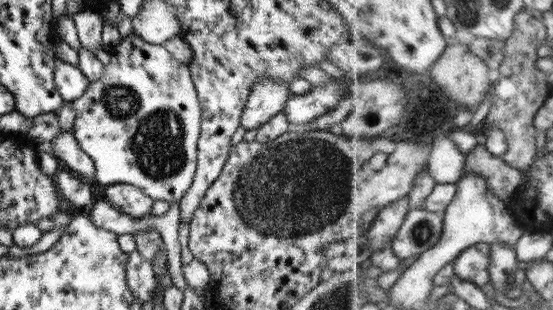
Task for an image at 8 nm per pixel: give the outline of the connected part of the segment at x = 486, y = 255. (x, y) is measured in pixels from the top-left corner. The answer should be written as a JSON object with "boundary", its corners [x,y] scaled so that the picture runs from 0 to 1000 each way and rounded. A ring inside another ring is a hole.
{"boundary":[[[864,784],[848,797],[825,842],[826,887],[839,903],[850,906],[873,935],[888,916],[888,848],[892,790]]]}

